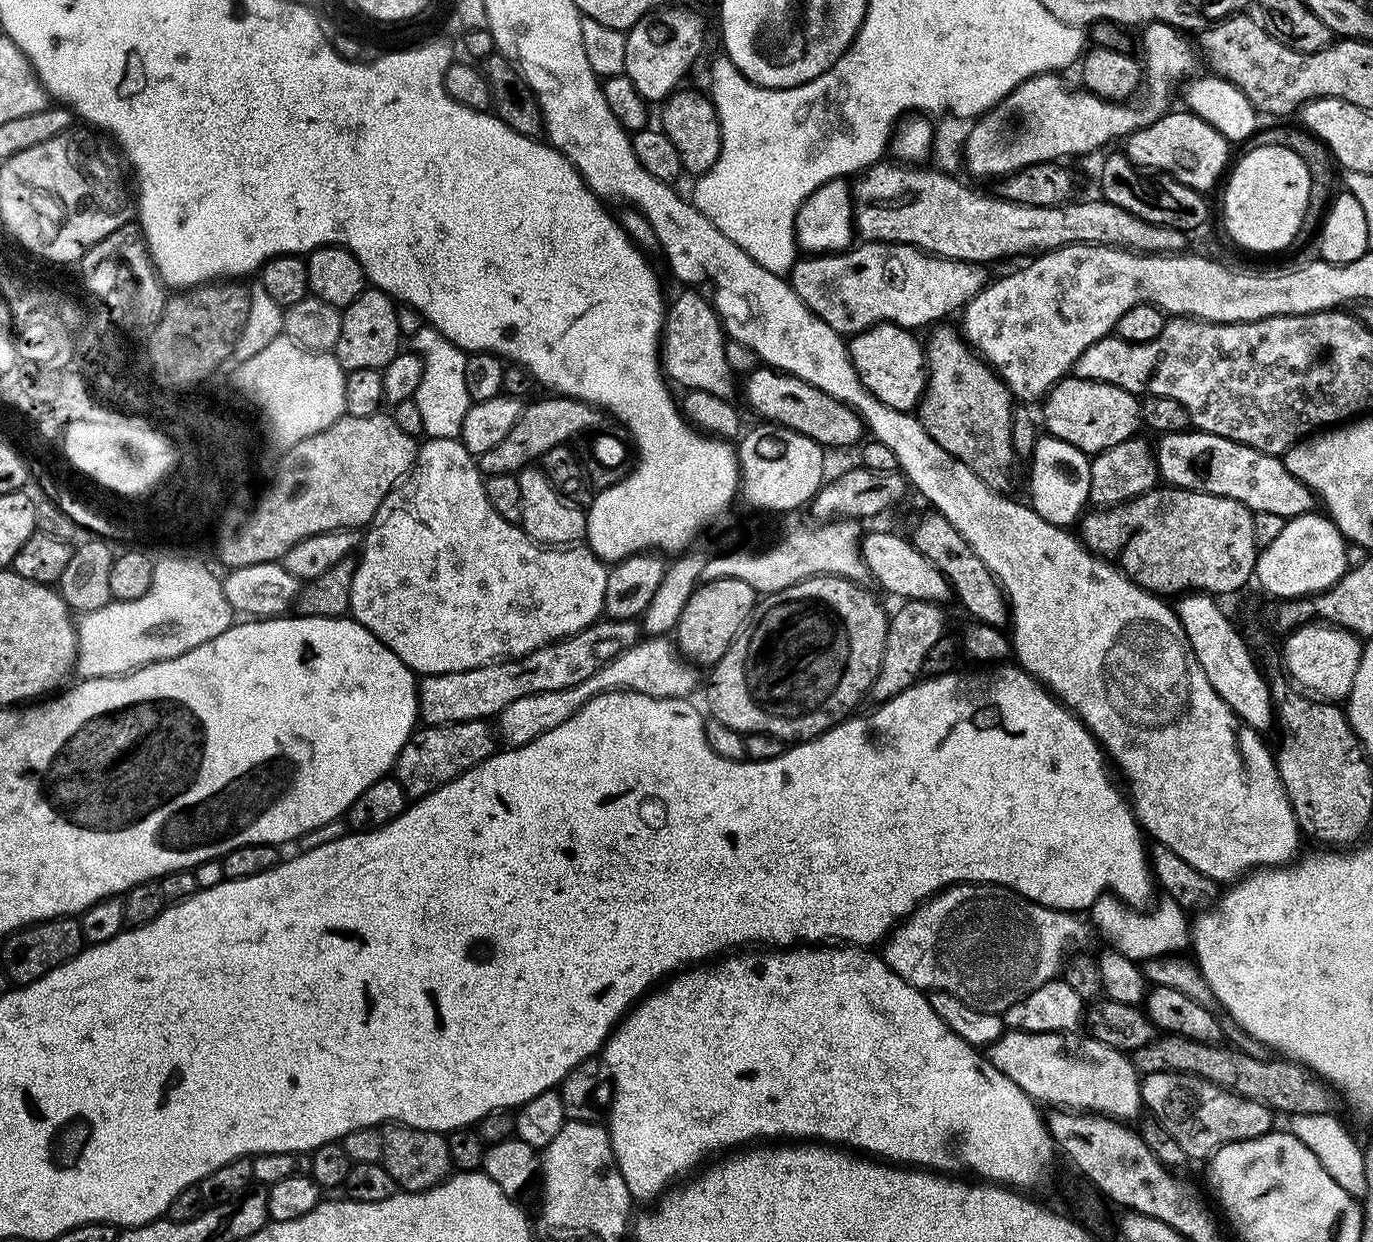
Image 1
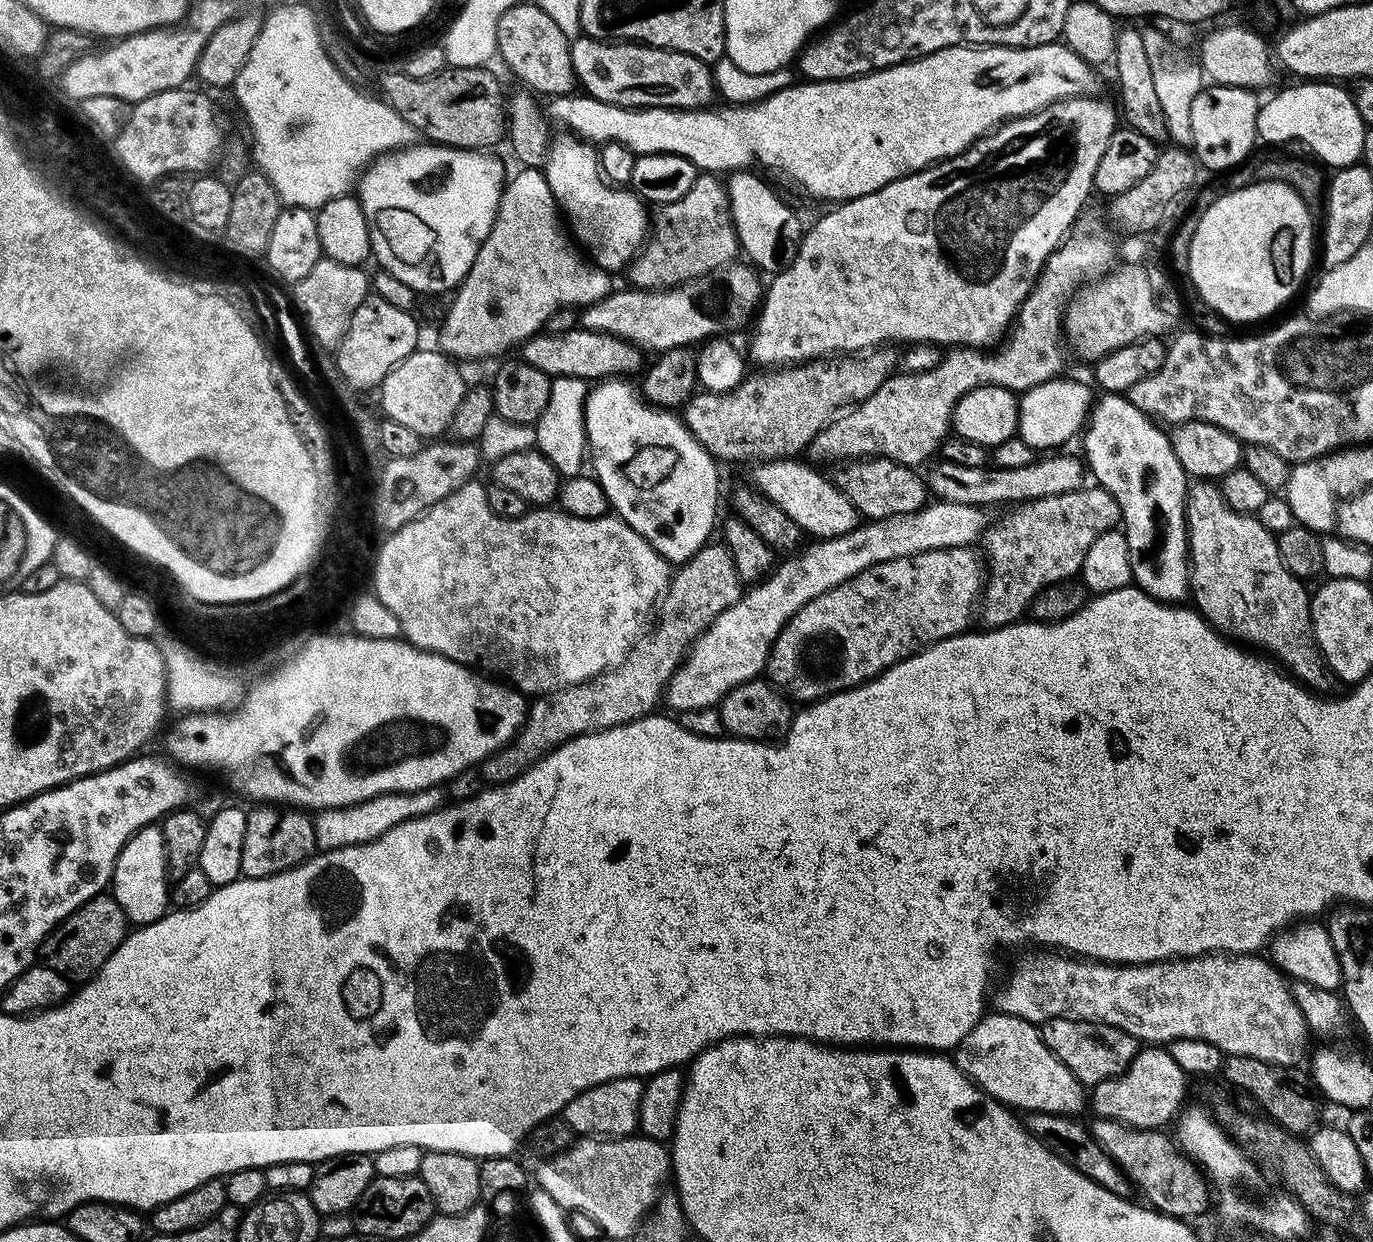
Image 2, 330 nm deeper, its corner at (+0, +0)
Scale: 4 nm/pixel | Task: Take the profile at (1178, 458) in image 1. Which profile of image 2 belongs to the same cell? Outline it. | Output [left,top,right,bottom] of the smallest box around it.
[926,454,1085,510]

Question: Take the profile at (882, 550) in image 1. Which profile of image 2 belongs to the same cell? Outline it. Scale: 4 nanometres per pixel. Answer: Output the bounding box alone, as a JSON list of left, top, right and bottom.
[751,459,858,540]

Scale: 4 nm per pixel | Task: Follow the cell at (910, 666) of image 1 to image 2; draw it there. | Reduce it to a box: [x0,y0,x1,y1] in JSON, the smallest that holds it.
[982,486,1122,630]

